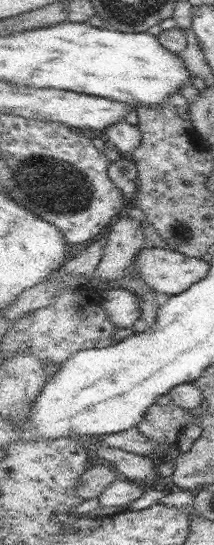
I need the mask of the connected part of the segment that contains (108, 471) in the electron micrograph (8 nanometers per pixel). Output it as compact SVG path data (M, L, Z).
M115 464L92 466L83 474L79 483L79 495L86 500L100 499L103 492L106 492L121 477L123 476Z

